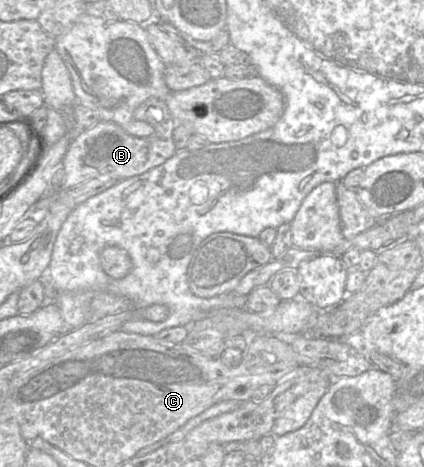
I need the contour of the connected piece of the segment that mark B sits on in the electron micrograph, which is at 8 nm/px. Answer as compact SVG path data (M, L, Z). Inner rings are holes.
M164 98L147 99L135 110L134 117L152 124L155 127L154 134L147 137L133 136L118 124L102 120L91 128L79 129L62 161L65 180L59 189L70 189L100 176L122 180L140 175L161 165L177 152L173 140L176 123Z

